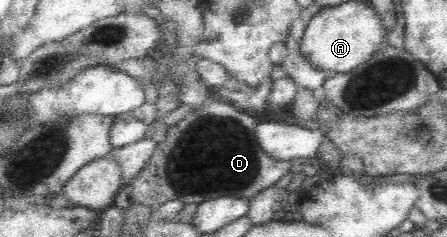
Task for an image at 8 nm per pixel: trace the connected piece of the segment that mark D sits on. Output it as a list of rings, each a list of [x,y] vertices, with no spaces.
[[[209,98],[204,105],[194,108],[192,113],[188,113],[182,121],[168,129],[168,135],[162,143],[157,143],[146,167],[130,183],[121,186],[116,194],[114,205],[122,210],[137,203],[144,205],[152,215],[157,216],[156,211],[164,205],[164,202],[172,201],[172,199],[179,199],[185,204],[199,204],[201,201],[215,197],[246,197],[249,199],[259,191],[274,186],[290,172],[292,164],[289,161],[272,159],[257,142],[254,127],[256,127],[256,121],[244,111],[238,111],[228,102]]]

